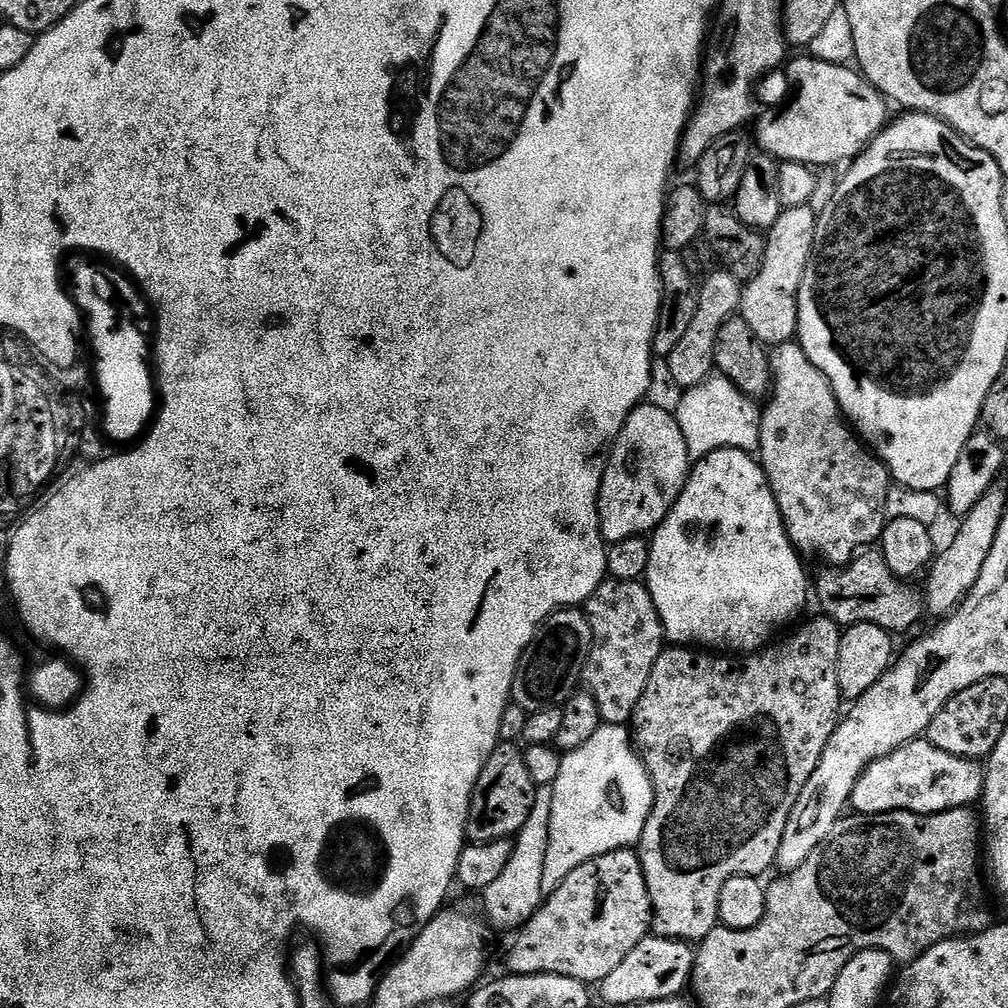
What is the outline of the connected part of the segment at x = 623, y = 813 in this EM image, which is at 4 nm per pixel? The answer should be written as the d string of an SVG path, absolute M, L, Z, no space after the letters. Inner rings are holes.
M601 723L586 746L578 746L578 750L561 759L560 773L550 786L554 790L554 806L550 810L550 846L546 846L546 867L542 870L542 894L545 898L558 890L570 870L578 870L578 866L602 854L639 845L642 830L656 801L648 768L634 747L631 731L622 724Z

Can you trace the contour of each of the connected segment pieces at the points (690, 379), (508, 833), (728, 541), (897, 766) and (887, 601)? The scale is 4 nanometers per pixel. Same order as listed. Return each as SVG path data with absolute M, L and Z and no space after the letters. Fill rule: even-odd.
M717 270L703 277L694 319L690 321L686 334L679 340L674 354L666 357L671 375L683 390L698 386L713 375L716 363L714 346L718 342L718 330L722 330L722 326L726 326L726 322L739 313L741 291L742 281L729 272Z
M501 742L490 754L472 791L466 833L471 843L489 844L512 840L522 830L522 826L526 826L526 818L530 818L530 806L536 797L538 785L531 778L524 755L521 745L516 742Z
M723 448L691 465L688 481L682 494L674 502L668 517L661 522L655 532L651 533L650 543L652 549L650 550L650 566L646 583L654 598L654 606L658 606L658 614L662 618L664 635L669 645L699 646L704 650L719 650L724 654L759 652L773 639L771 636L779 628L786 627L803 610L808 596L810 600L810 576L808 580L807 574L804 573L805 561L792 545L788 531L784 529L784 519L780 516L778 502L768 484L764 467L760 465L760 461L755 455L743 452L741 448Z
M927 738L911 740L881 760L874 760L852 791L850 808L861 816L883 812L917 812L920 816L938 814L975 805L984 795L985 769L975 760L958 758L938 750Z
M879 550L861 551L849 564L840 567L828 566L814 580L814 596L820 599L823 615L835 624L873 624L882 630L899 634L915 626L920 615L926 612L926 596L915 588L915 583L905 582L895 576L886 566L884 553Z

